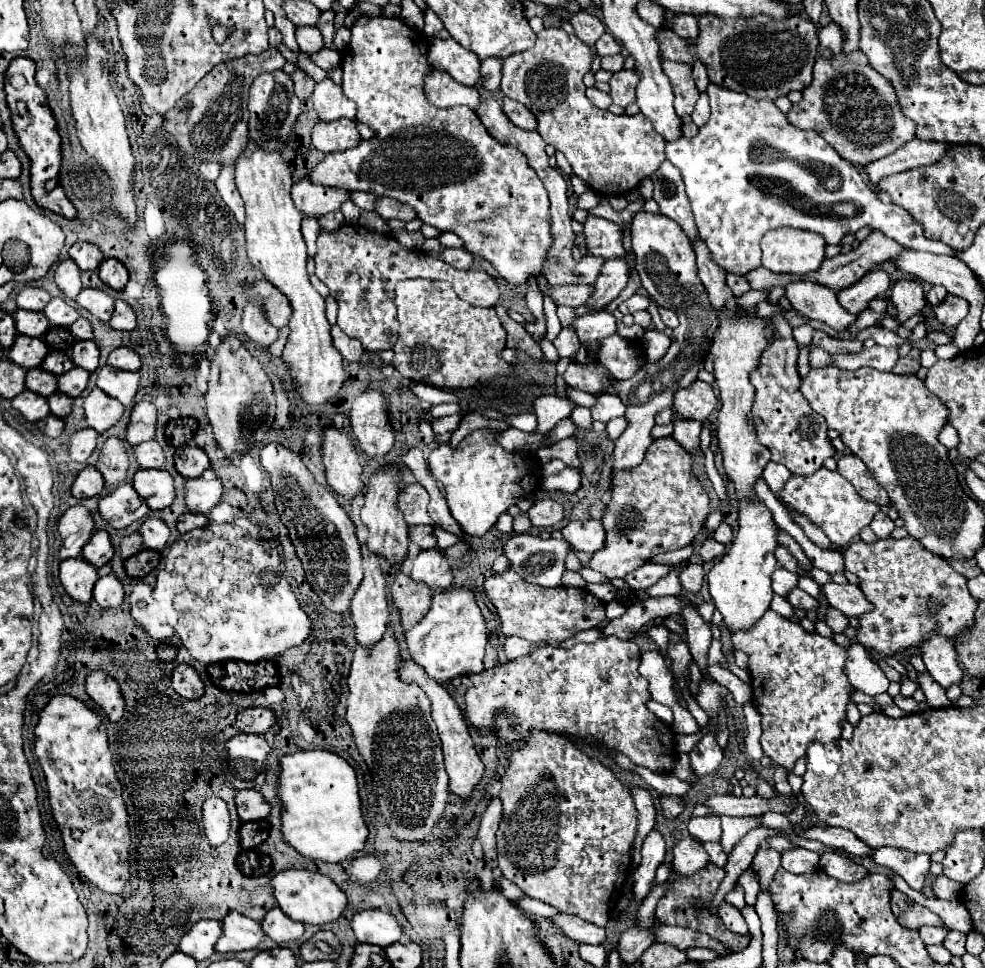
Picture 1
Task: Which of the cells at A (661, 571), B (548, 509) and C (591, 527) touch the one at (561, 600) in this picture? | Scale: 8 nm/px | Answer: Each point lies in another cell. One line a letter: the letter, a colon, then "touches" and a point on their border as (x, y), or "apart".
A: apart
B: apart
C: apart

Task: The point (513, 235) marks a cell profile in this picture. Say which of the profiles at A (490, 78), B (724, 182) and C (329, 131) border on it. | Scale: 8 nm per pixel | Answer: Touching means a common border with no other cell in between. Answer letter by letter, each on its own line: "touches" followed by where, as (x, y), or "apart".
A: apart
B: apart
C: touches (343, 150)

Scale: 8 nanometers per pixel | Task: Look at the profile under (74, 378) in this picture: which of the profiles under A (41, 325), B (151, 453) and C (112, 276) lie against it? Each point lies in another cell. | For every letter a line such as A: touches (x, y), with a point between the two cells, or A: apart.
A: apart
B: apart
C: apart

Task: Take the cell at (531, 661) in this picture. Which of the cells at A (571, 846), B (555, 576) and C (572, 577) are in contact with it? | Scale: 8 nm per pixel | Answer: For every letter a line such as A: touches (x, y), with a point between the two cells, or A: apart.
A: touches (545, 730)
B: apart
C: apart

